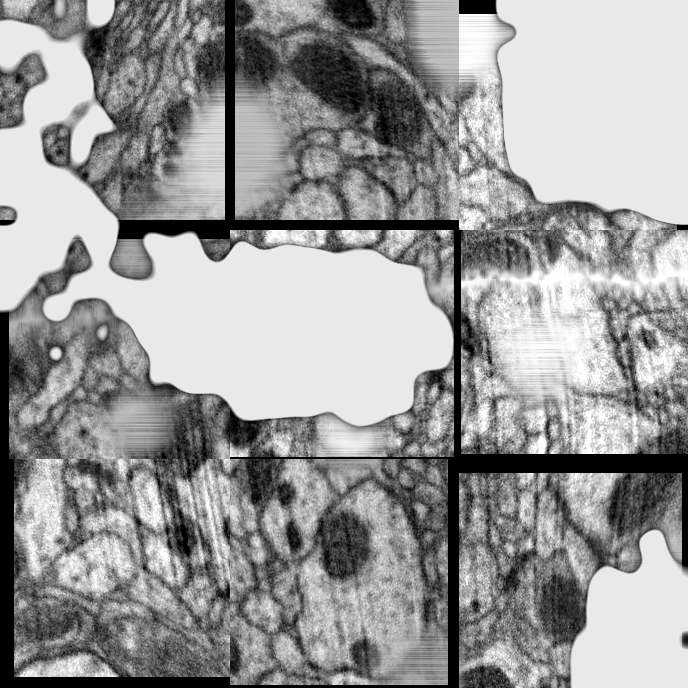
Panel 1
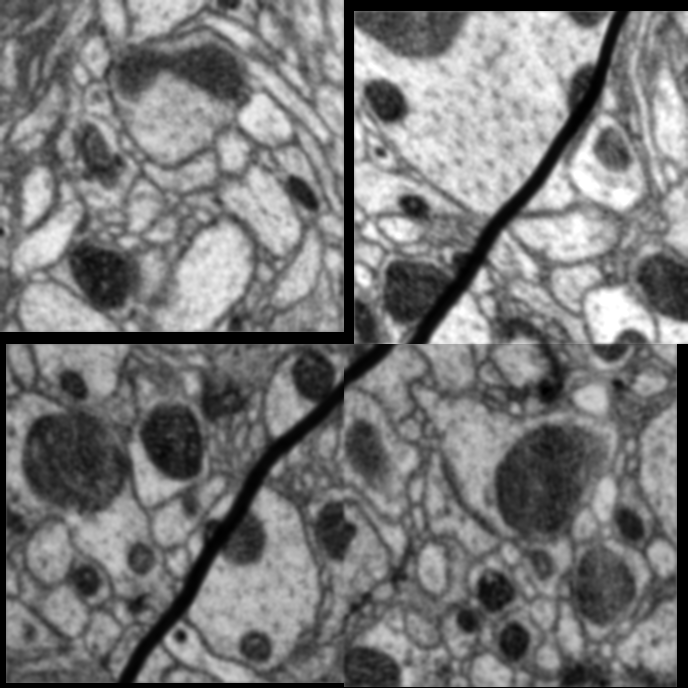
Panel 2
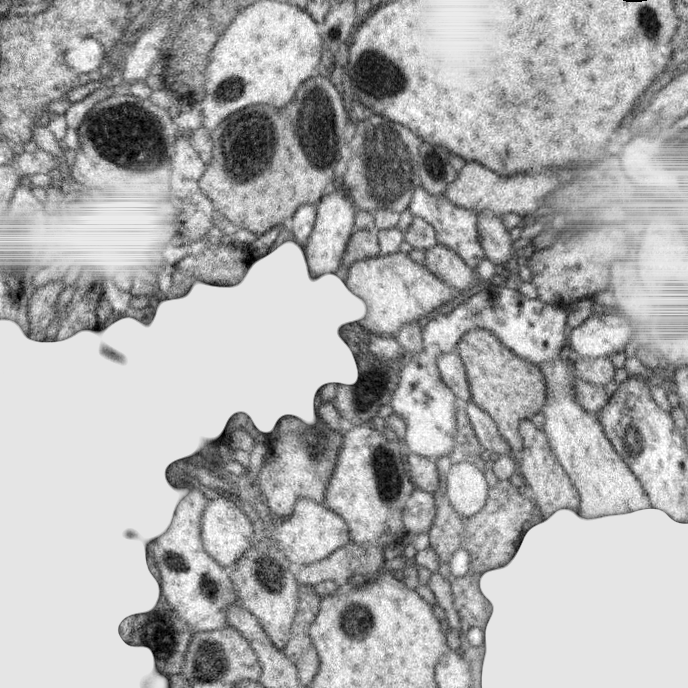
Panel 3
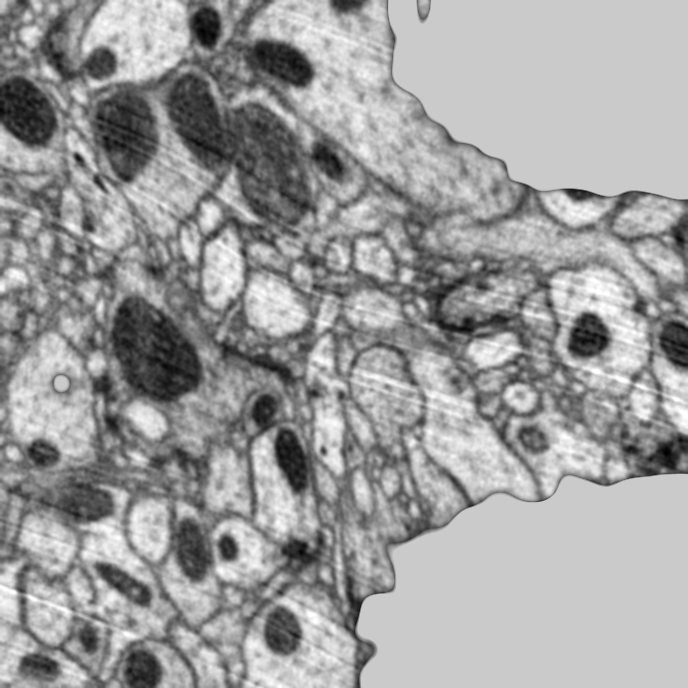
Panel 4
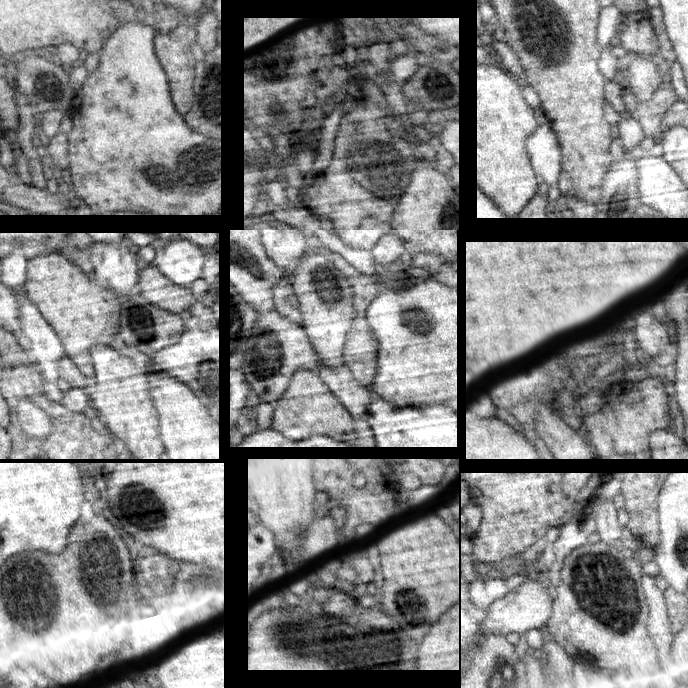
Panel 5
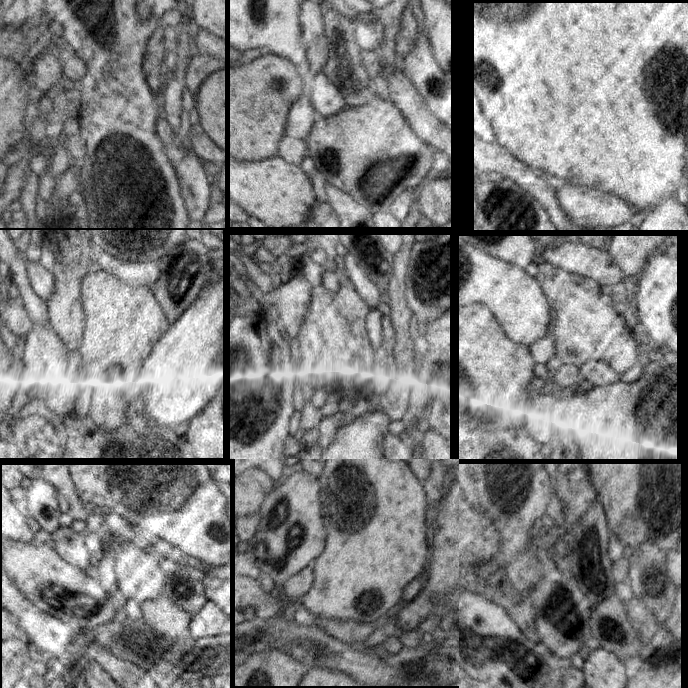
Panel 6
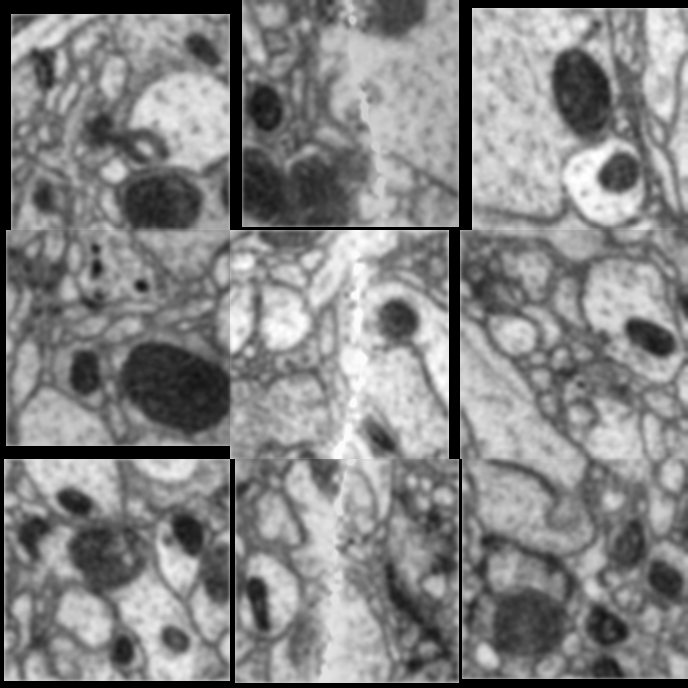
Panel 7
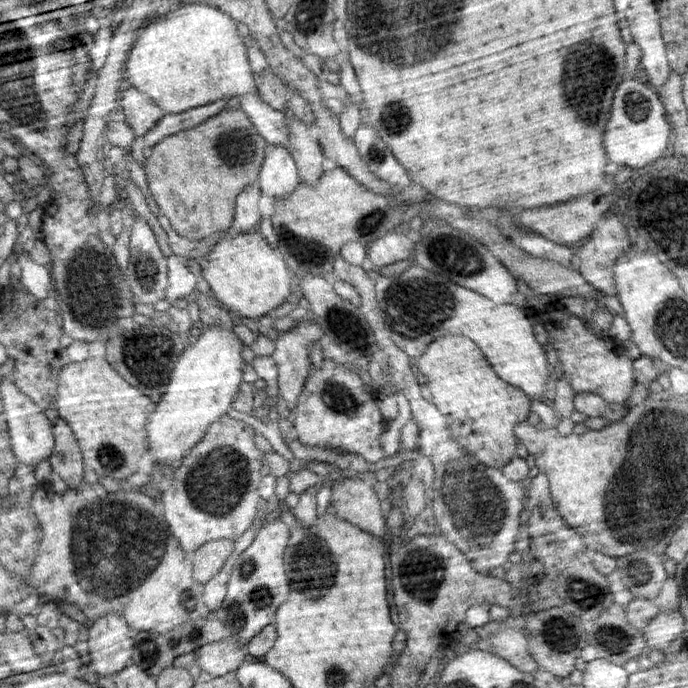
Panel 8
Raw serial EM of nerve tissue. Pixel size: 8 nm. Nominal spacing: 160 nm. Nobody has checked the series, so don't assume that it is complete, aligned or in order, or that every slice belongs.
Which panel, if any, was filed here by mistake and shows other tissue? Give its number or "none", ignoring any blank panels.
none

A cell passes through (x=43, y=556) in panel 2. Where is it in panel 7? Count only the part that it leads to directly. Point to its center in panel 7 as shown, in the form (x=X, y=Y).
(x=83, y=613)

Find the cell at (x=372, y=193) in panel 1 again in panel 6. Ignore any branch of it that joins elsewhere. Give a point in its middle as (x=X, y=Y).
(x=278, y=193)

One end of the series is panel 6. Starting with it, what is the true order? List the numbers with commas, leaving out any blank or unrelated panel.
6, 8, 2, 1, 7, 4, 3, 5

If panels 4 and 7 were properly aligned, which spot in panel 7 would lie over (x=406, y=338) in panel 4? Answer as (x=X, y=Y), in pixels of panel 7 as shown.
(x=427, y=328)

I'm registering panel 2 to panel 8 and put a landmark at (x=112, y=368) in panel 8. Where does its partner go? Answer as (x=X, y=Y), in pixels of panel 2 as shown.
(x=61, y=287)

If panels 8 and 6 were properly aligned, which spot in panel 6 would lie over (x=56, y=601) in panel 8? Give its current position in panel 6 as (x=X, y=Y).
(x=87, y=504)

